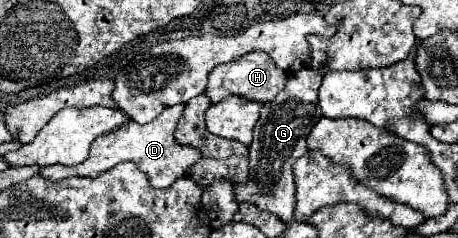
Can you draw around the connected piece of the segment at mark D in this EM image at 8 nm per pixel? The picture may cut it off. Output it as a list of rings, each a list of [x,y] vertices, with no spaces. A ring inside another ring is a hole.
[[[173,105],[169,109],[165,109],[159,117],[155,117],[151,123],[145,125],[137,125],[133,121],[133,125],[125,125],[125,129],[121,129],[121,133],[111,133],[109,137],[101,137],[101,141],[93,141],[93,149],[89,151],[89,157],[73,167],[63,167],[63,165],[51,165],[51,167],[43,167],[39,169],[41,177],[47,177],[49,181],[61,181],[61,179],[69,179],[69,177],[97,177],[99,173],[115,167],[117,163],[123,161],[131,161],[135,163],[143,173],[147,173],[151,185],[155,189],[165,189],[169,185],[173,185],[179,177],[185,177],[191,169],[193,163],[197,163],[199,151],[195,151],[193,147],[181,147],[175,143],[173,133],[175,133],[175,125],[179,121],[183,113],[183,105]]]

